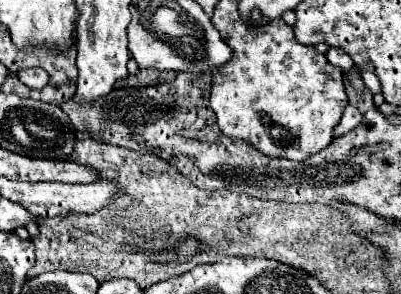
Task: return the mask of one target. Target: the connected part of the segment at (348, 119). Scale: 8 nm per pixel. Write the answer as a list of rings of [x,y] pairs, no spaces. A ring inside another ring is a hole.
[[[348,104],[346,110],[342,112],[342,120],[340,120],[340,124],[338,124],[336,130],[334,130],[334,136],[342,136],[342,134],[354,130],[354,126],[358,126],[360,122],[362,122],[362,114],[360,114],[360,110],[358,110],[356,106]]]

